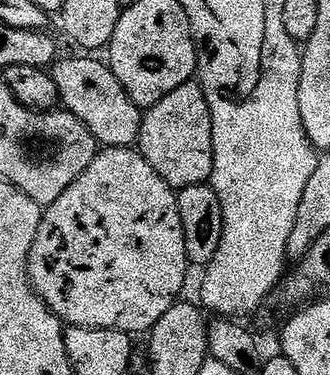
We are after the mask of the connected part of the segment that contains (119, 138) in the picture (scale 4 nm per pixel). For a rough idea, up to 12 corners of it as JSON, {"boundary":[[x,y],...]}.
{"boundary":[[56,61],[62,109],[100,147],[134,147],[144,111],[106,61]]}

